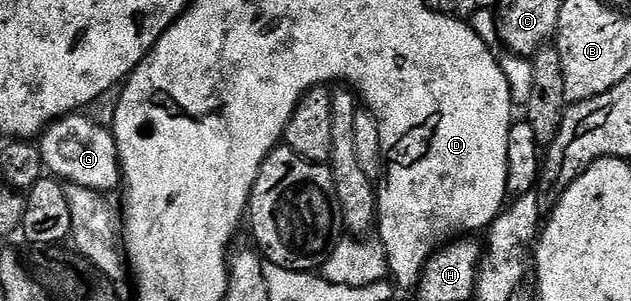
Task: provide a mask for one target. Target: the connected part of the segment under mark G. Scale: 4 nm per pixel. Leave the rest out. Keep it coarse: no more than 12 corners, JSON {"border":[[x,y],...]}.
{"border":[[88,114],[40,136],[44,170],[102,193],[122,186],[112,130]]}

